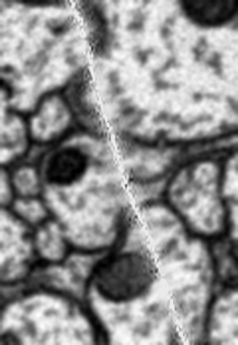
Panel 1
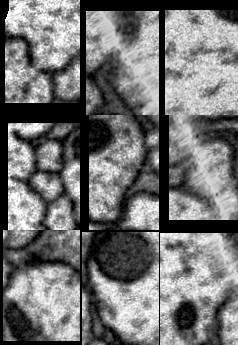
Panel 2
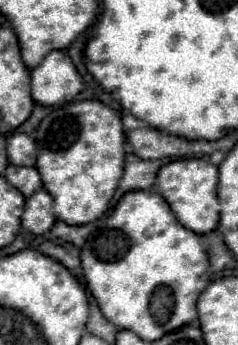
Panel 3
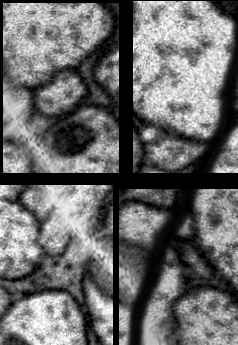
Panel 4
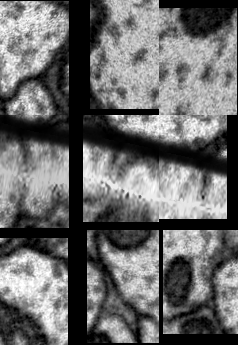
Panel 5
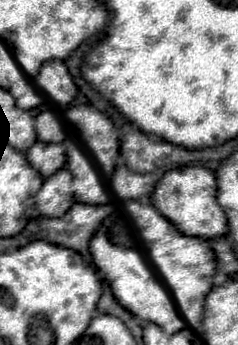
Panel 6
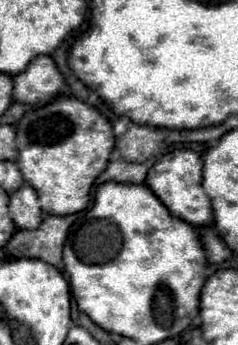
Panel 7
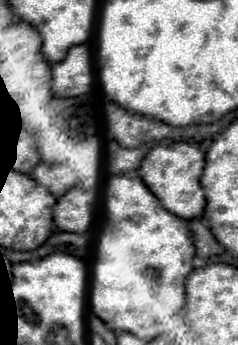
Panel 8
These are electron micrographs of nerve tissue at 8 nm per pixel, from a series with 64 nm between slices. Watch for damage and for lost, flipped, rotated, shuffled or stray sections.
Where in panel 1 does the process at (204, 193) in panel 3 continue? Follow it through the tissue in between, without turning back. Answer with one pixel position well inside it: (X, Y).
(195, 189)

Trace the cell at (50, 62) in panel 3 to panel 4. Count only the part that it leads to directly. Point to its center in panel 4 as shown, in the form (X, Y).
(59, 98)

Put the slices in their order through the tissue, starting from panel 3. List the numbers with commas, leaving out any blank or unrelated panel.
3, 5, 8, 6, 1, 7, 2, 4

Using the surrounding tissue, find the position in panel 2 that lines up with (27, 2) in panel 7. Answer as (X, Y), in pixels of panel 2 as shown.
(65, 0)

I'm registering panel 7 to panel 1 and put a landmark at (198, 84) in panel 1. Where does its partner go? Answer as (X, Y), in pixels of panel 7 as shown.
(189, 68)

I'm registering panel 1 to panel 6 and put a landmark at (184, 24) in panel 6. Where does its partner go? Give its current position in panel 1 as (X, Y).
(168, 39)

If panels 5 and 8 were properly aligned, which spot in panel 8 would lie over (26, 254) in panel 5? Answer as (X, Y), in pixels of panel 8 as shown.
(61, 258)

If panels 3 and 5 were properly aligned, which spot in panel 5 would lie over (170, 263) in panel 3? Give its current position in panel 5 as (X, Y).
(185, 239)

